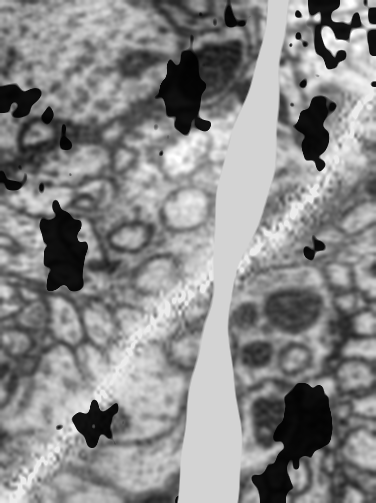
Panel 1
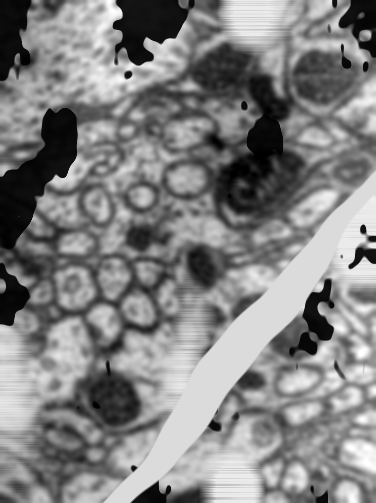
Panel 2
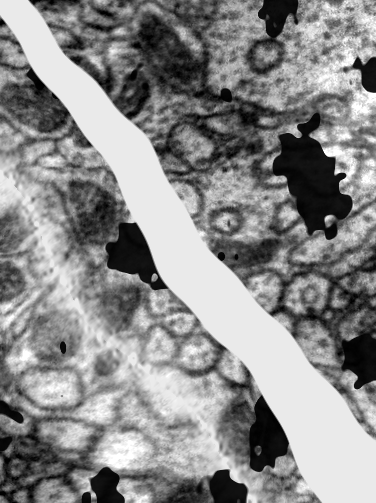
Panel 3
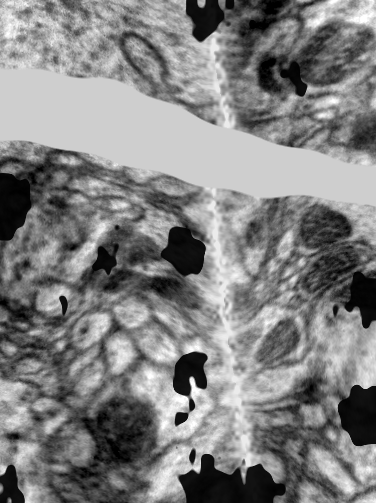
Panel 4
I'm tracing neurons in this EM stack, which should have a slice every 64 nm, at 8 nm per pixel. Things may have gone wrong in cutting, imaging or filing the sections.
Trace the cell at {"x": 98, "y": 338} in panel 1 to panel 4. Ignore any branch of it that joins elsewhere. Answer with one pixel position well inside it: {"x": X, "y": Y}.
{"x": 132, "y": 311}

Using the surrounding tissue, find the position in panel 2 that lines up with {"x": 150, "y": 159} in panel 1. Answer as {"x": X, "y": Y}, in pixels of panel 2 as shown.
{"x": 151, "y": 131}

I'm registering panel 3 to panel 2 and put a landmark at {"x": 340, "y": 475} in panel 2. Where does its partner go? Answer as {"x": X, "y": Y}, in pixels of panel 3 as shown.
{"x": 2, "y": 498}

